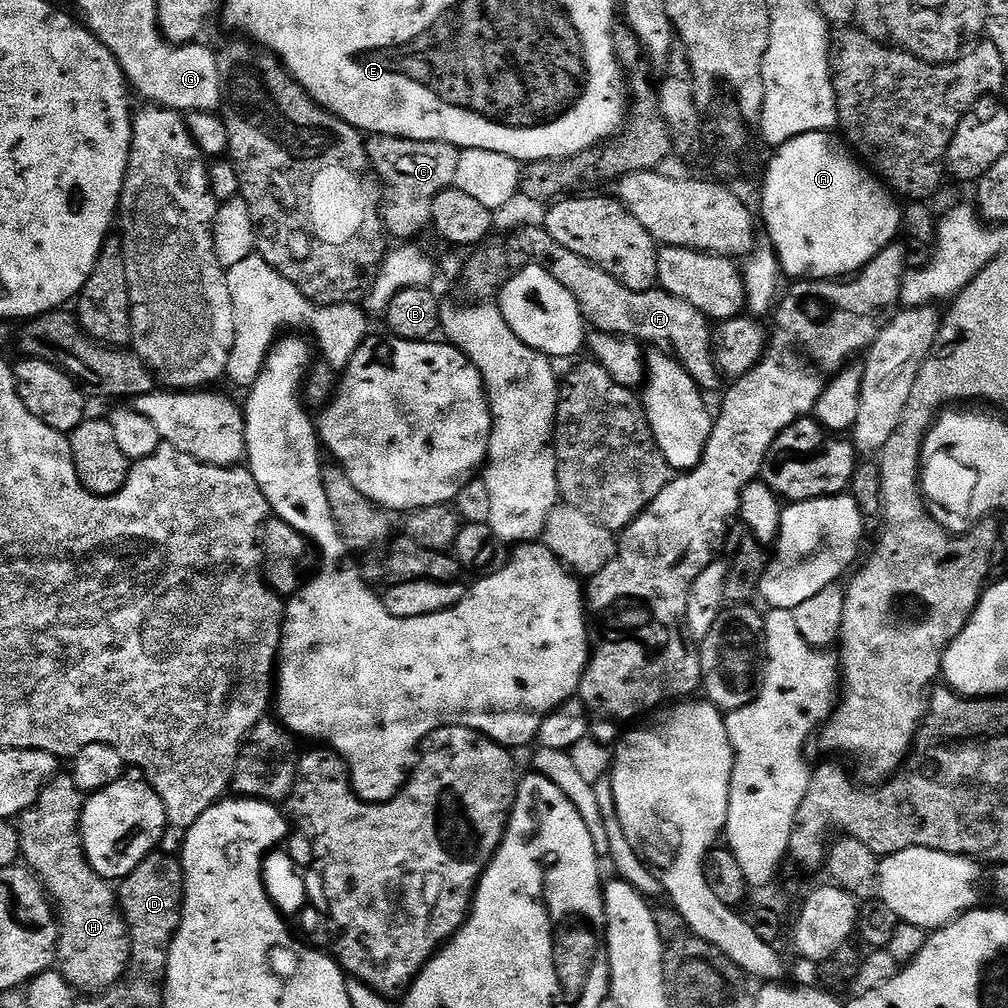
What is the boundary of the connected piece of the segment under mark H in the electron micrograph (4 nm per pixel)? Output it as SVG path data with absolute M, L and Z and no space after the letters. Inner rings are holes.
M57 774L40 796L19 817L20 855L28 871L33 872L44 885L60 922L60 947L56 949L58 971L70 982L70 986L80 994L99 994L119 982L128 971L132 957L132 943L128 933L128 923L120 910L118 892L109 881L103 880L90 866L84 853L84 843L80 837L80 814L84 811L85 797L77 788L71 775Z

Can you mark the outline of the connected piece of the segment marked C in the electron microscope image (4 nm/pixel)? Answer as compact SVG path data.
M369 135L366 140L368 157L372 163L372 169L380 177L382 185L382 215L384 217L384 231L389 237L397 236L397 241L408 242L425 227L432 223L432 211L434 210L434 198L442 194L442 190L453 187L458 174L458 158L460 152L453 144L447 144L444 140L407 140L401 136L377 136Z

